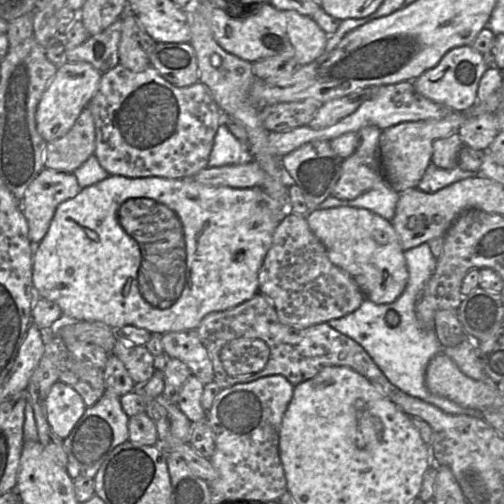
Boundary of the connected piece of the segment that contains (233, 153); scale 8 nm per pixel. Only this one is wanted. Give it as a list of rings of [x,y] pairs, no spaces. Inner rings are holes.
[[[221,122],[214,137],[208,167],[237,164],[245,158],[245,144],[239,141]]]

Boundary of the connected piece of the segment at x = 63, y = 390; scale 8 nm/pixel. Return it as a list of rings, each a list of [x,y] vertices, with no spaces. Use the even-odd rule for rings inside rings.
[[[57,381],[46,397],[47,422],[57,437],[64,440],[86,410],[81,395],[70,385]]]

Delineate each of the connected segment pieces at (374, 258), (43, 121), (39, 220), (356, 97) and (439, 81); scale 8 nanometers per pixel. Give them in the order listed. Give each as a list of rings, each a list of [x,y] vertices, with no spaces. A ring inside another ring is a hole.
[[[354,207],[315,209],[306,220],[324,244],[330,261],[355,280],[365,299],[376,304],[390,304],[403,293],[409,273],[405,251],[391,221],[368,209]]]
[[[64,62],[56,65],[55,76],[43,92],[36,111],[36,128],[48,143],[63,137],[97,92],[102,74],[87,62]]]
[[[44,168],[32,181],[21,201],[29,239],[37,245],[46,235],[58,205],[81,190],[73,173]]]
[[[368,86],[340,98],[319,104],[316,114],[308,124],[313,129],[321,129],[332,125],[353,113],[364,101],[372,99],[380,86]]]
[[[471,45],[459,46],[450,49],[436,66],[416,78],[414,86],[418,93],[434,102],[443,104],[453,111],[465,111],[478,101],[479,82],[487,68],[482,53]]]

